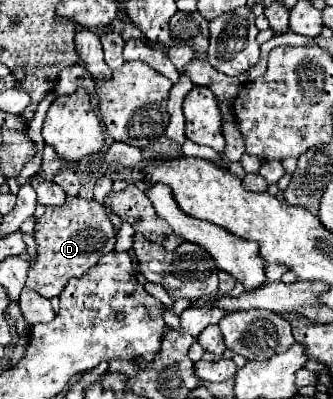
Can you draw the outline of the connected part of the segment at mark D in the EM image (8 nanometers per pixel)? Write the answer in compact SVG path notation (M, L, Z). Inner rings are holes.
M68 197L62 207L46 207L46 213L38 219L34 239L38 245L38 257L28 271L26 287L48 299L56 297L68 279L82 277L102 255L114 251L116 243L114 225L104 207L94 199L82 197Z

